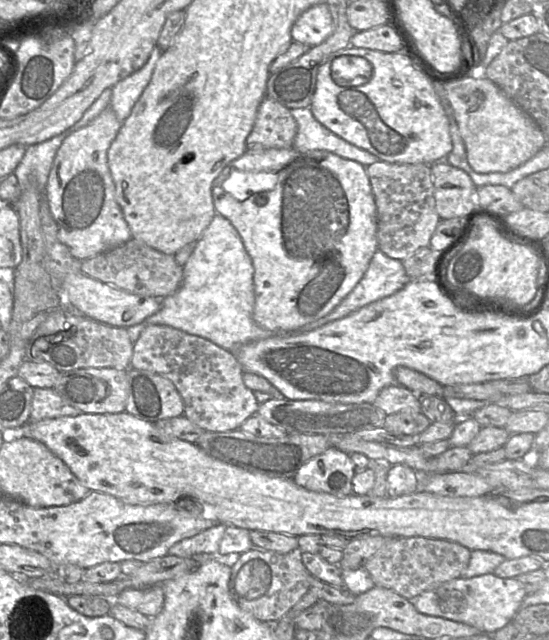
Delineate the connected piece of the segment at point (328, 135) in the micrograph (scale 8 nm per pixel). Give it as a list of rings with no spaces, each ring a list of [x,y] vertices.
[[[309,107],[290,109],[290,111],[297,123],[293,149],[328,151],[345,159],[356,161],[364,167],[378,161],[373,154],[345,141],[324,127],[314,118]]]

